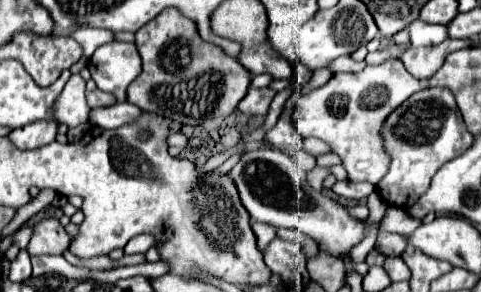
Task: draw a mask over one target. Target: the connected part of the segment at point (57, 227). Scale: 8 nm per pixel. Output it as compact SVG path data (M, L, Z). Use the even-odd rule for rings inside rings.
M51 217L35 225L33 237L29 241L29 255L63 255L71 245L71 235L61 227L61 223Z

